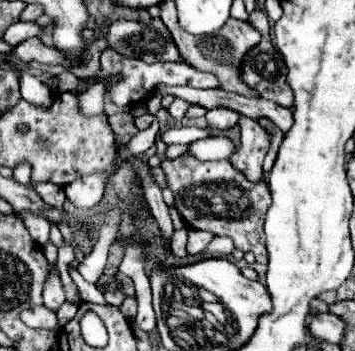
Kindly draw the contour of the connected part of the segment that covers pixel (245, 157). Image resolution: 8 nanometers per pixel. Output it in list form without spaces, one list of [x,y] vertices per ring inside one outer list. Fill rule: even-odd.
[[[239,115],[239,127],[241,127],[241,147],[231,157],[231,163],[239,167],[251,181],[259,181],[263,177],[263,157],[269,147],[269,135],[267,131],[255,121],[245,115]]]

